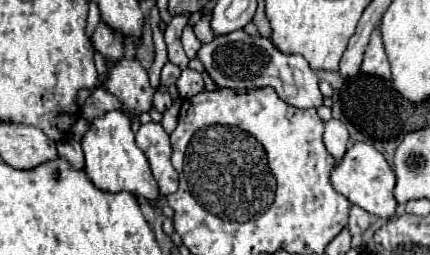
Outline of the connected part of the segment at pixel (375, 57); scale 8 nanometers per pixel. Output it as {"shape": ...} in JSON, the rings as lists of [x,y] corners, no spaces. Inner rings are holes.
{"shape":[[[376,29],[370,37],[370,43],[366,47],[364,61],[362,61],[362,73],[376,75],[376,77],[382,77],[382,79],[390,79],[390,65],[388,65],[386,53],[384,53],[380,29]]]}

